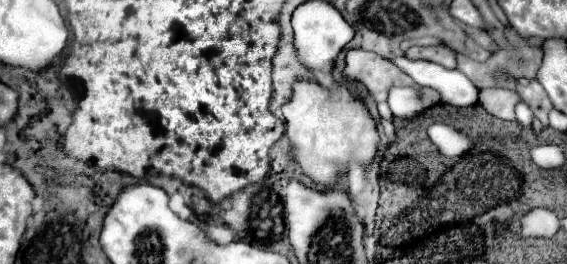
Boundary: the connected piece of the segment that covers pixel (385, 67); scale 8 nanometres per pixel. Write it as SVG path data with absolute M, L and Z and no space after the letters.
M362 48L350 50L346 56L344 80L362 84L376 102L388 98L388 88L392 86L414 86L412 78L406 76L392 60L378 56L376 52L366 52Z

